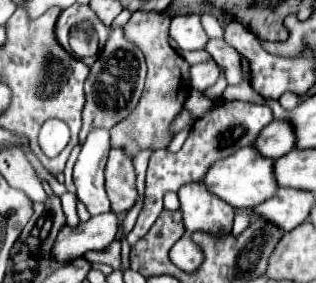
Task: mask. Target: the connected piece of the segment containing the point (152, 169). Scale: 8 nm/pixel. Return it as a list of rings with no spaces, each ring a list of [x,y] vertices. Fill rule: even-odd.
[[[224,102],[222,106],[214,106],[204,118],[198,118],[184,142],[184,146],[176,154],[160,154],[160,150],[154,150],[148,162],[148,172],[146,172],[146,196],[142,210],[138,214],[138,220],[134,228],[128,232],[126,240],[130,246],[134,246],[156,222],[158,214],[162,212],[162,198],[168,190],[178,190],[180,186],[188,182],[198,182],[204,178],[204,174],[210,170],[210,166],[216,160],[222,160],[242,146],[250,146],[256,142],[260,130],[272,122],[272,110],[268,106],[258,106],[258,104],[248,104],[248,102]]]

